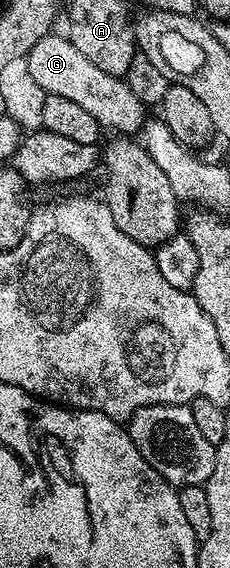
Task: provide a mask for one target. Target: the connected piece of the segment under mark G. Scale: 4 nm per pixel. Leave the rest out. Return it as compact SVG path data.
M50 33L42 37L38 43L31 48L27 56L31 77L38 82L46 95L58 95L68 97L71 101L76 101L85 112L91 113L95 121L101 124L102 128L109 127L113 133L120 133L129 137L142 130L142 126L147 119L146 108L131 93L131 89L125 84L124 78L103 73L64 34Z

